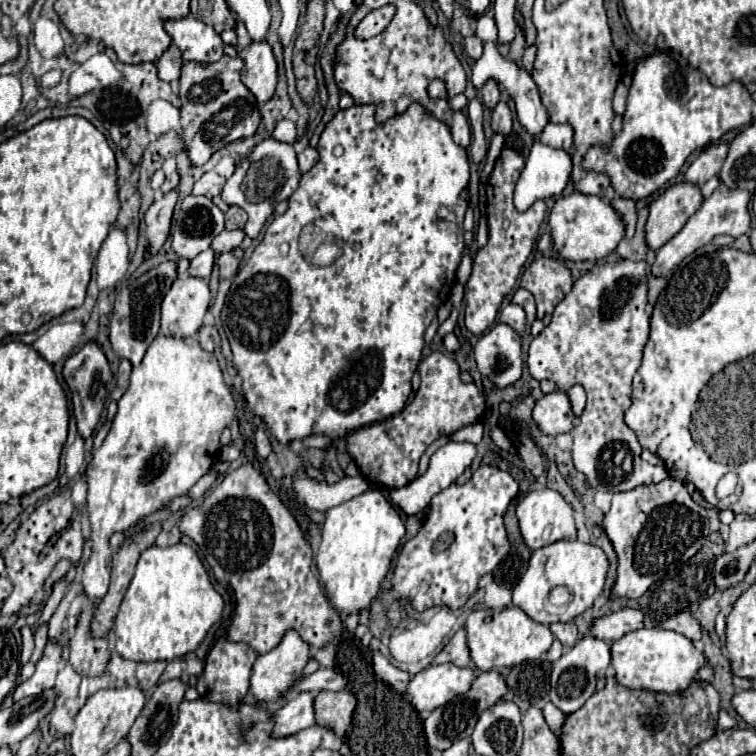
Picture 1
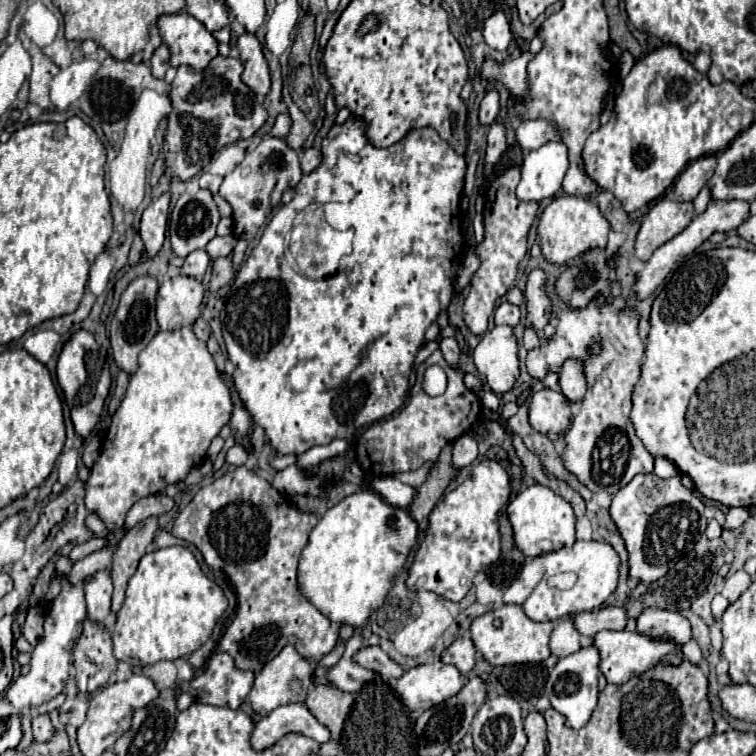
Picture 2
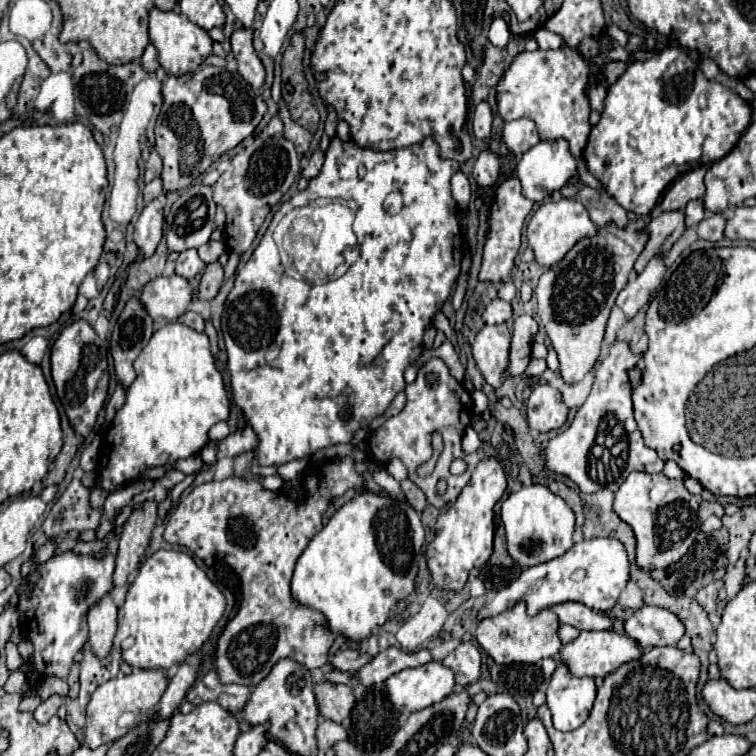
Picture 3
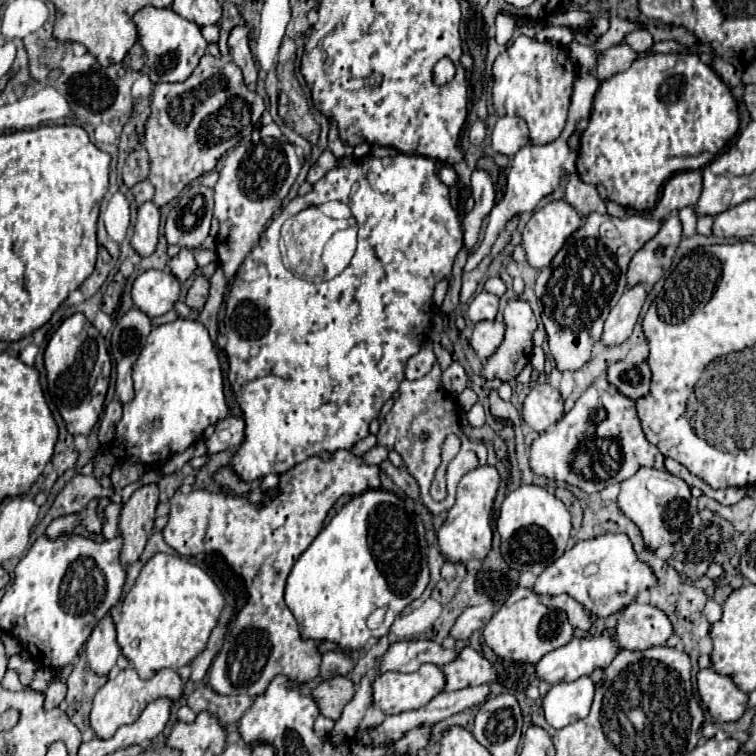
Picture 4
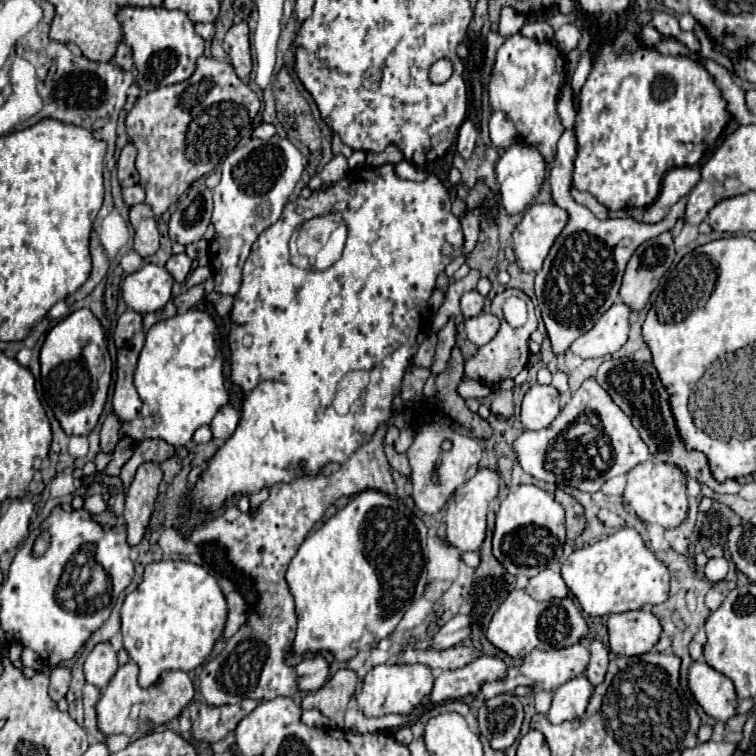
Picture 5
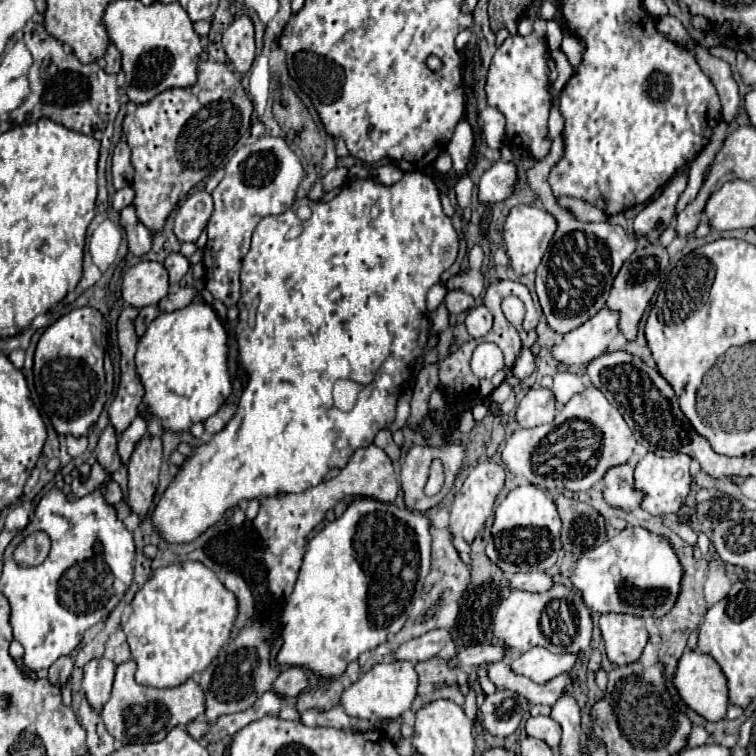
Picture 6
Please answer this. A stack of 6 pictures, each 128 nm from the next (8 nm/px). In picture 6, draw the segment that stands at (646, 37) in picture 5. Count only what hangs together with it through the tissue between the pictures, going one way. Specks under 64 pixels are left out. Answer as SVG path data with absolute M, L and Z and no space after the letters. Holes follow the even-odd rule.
M662 16L660 22L658 22L658 30L664 32L670 40L674 40L674 42L678 42L678 44L686 44L686 46L690 46L690 48L696 46L696 42L692 40L692 36L690 36L688 30L684 28L684 24L682 24L678 18L674 18L674 16Z

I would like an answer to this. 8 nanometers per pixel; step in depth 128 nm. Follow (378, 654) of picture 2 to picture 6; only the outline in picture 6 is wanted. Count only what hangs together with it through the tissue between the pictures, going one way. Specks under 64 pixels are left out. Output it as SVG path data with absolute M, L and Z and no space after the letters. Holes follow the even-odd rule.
M292 666L278 674L278 678L272 684L272 690L280 696L298 696L306 688L306 684L308 680L306 680L304 670L298 666Z

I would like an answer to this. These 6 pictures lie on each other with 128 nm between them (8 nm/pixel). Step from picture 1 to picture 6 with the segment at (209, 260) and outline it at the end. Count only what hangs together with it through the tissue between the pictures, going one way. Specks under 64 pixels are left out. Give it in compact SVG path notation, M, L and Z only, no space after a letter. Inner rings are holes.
M170 254L170 256L164 260L164 268L168 270L170 284L178 284L178 282L184 278L184 274L188 272L190 262L188 262L188 258L184 258L182 254Z

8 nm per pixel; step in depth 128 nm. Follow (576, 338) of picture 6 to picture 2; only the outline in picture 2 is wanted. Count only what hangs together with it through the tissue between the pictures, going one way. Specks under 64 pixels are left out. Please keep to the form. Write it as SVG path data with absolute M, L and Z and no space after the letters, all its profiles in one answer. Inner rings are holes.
M714 200L708 204L708 210L700 216L694 216L694 220L688 224L686 230L682 230L678 236L674 236L672 240L668 240L666 244L662 244L654 254L652 258L646 262L644 270L636 276L636 282L634 282L634 292L636 292L636 298L638 300L644 300L648 298L654 290L656 290L661 284L665 282L667 276L669 276L683 261L686 254L690 254L694 248L698 248L704 240L708 240L710 234L714 232L730 232L730 230L736 230L746 218L750 216L750 204L744 202L744 200L730 200L730 202L722 202L716 204Z

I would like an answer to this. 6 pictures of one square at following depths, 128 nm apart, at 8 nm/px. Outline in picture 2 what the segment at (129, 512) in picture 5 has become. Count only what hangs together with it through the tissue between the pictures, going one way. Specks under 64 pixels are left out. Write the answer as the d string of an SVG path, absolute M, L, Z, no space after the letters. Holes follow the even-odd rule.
M156 516L146 518L144 522L130 528L124 538L118 544L118 550L114 554L112 564L112 582L114 582L114 594L112 594L112 612L118 612L124 602L124 592L128 586L128 580L138 568L140 558L146 554L146 546L152 542L154 534L158 530Z

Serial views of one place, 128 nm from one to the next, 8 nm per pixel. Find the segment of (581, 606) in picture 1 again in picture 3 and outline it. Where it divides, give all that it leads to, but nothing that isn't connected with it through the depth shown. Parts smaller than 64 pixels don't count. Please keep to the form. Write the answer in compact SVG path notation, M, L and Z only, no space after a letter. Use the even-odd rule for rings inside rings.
M616 538L582 540L582 542L574 544L566 554L562 554L550 562L526 568L518 576L518 580L514 580L510 586L502 588L502 590L498 590L496 596L478 610L476 618L484 620L490 616L496 616L504 610L510 610L520 600L526 602L530 616L534 616L540 608L550 608L560 602L580 602L596 612L608 612L618 602L618 596L624 590L624 586L628 584L628 580L630 580L630 562L628 562L624 544L620 540L616 540ZM574 570L586 570L586 578L580 582L574 582L570 578Z

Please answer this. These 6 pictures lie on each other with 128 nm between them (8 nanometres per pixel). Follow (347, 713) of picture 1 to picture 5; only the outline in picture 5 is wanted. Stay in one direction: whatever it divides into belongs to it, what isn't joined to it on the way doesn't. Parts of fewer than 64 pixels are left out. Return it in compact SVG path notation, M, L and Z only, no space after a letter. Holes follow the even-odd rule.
M342 668L320 690L308 692L302 700L302 708L320 710L330 720L330 726L342 728L346 706L356 692L356 682L358 682L356 672Z

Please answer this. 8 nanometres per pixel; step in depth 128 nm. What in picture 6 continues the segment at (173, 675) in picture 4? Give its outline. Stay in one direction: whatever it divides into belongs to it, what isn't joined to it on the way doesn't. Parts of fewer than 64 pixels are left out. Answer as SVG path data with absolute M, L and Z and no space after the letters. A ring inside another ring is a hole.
M134 660L122 662L116 668L116 678L114 678L114 688L110 700L104 704L100 716L108 728L108 732L122 744L148 744L148 742L160 742L166 738L166 734L180 726L180 724L190 724L196 720L200 714L204 714L204 692L194 680L186 680L178 688L150 688L150 686L140 686L134 680L134 670L136 664Z

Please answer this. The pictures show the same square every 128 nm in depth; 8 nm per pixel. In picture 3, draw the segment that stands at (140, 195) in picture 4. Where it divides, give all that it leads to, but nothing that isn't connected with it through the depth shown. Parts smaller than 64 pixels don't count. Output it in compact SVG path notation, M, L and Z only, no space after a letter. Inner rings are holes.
M156 178L152 184L146 184L144 186L144 192L142 192L142 198L144 198L144 202L148 204L148 202L152 202L156 196L160 196L160 192L162 192L162 186L158 184L160 180Z

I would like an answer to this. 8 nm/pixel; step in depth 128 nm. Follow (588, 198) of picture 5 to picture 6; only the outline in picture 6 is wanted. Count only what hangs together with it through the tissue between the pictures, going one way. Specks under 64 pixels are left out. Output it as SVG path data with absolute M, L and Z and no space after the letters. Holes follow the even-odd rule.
M560 196L558 202L560 202L560 206L566 208L576 220L582 220L582 222L604 222L604 220L606 220L606 214L604 214L602 210L598 210L596 206L584 202L584 200Z

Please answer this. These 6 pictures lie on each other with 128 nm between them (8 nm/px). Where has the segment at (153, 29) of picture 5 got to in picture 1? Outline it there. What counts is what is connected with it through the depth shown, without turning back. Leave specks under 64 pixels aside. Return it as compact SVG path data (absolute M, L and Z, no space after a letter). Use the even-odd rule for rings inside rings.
M192 14L180 20L168 20L164 28L186 62L210 64L224 56L224 42L220 34L216 34L214 28L208 28L208 24L200 24L200 20Z

